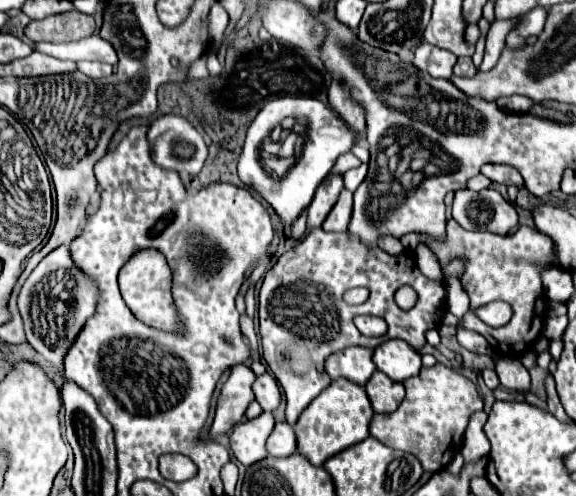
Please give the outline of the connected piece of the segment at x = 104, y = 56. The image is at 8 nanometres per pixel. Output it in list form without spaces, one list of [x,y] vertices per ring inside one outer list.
[[[93,34],[85,40],[79,42],[63,42],[63,44],[49,44],[49,42],[39,42],[35,48],[43,54],[49,54],[59,60],[95,60],[95,62],[105,62],[115,66],[117,64],[117,52],[115,48],[103,40],[99,34]]]

